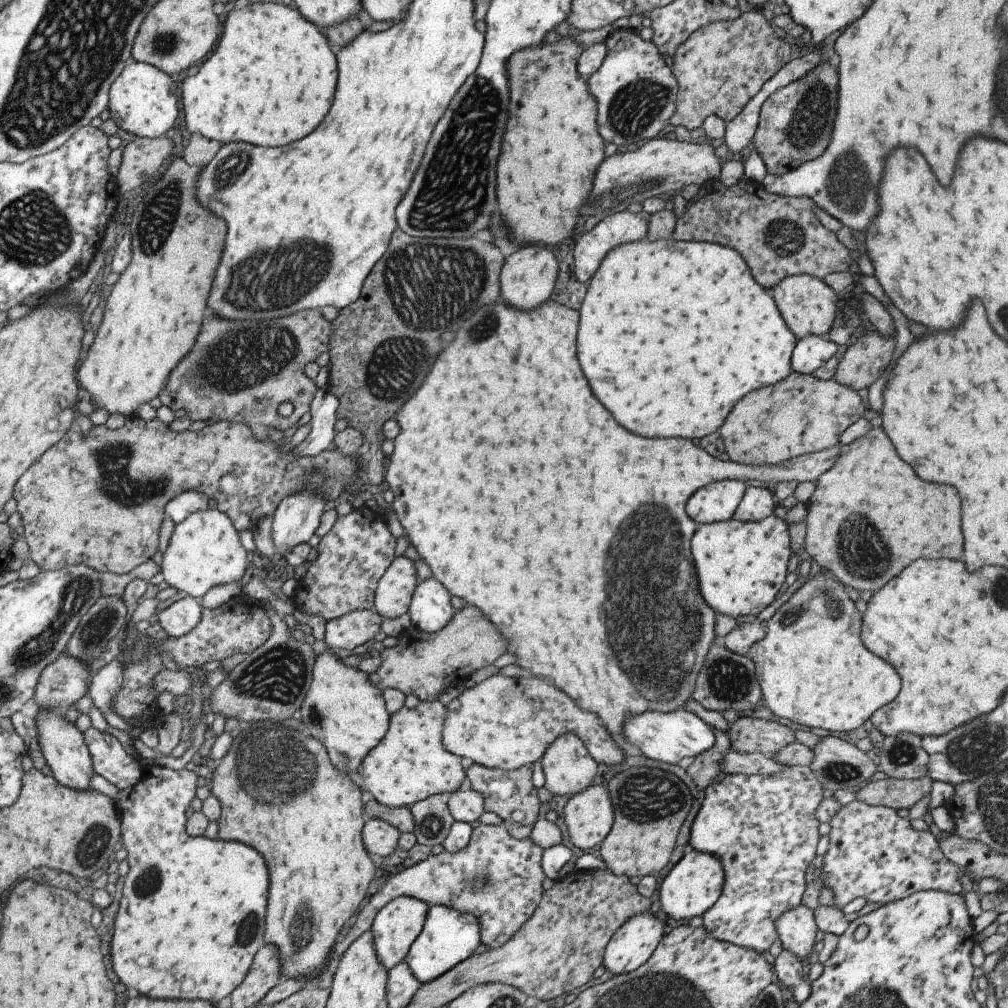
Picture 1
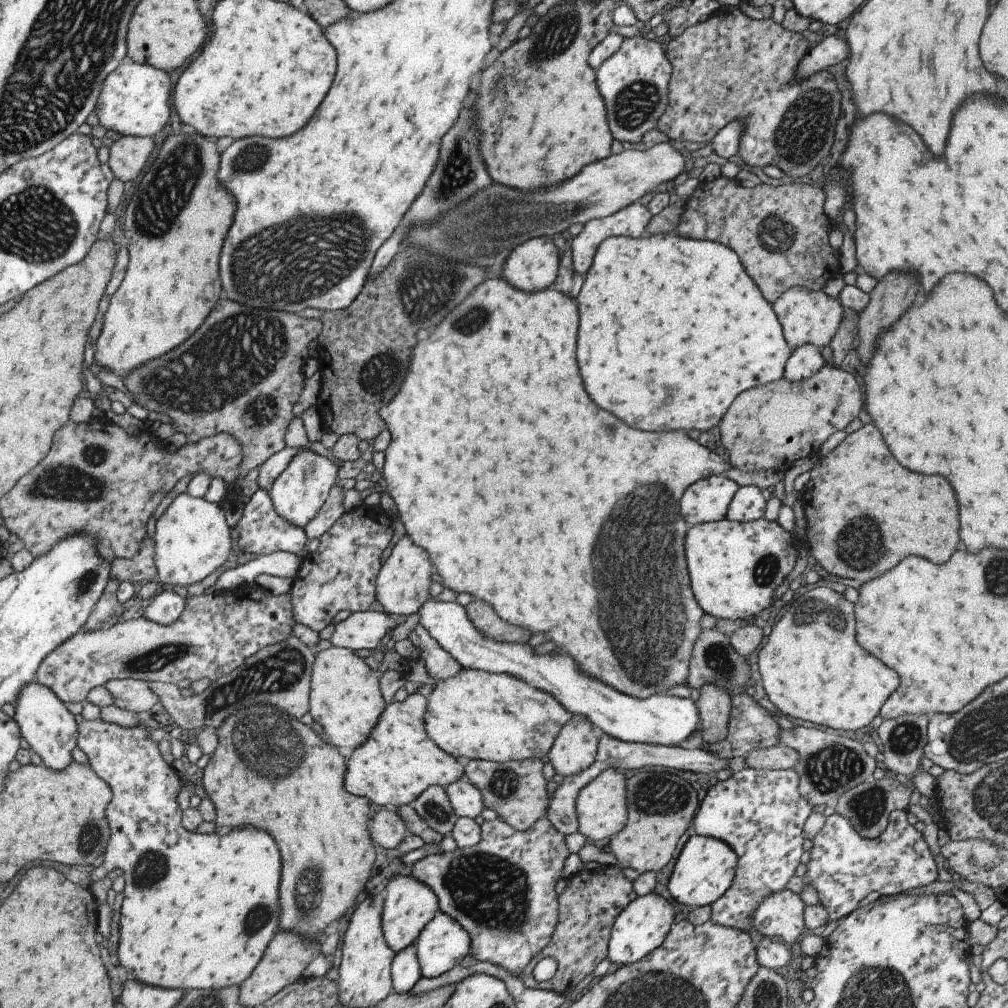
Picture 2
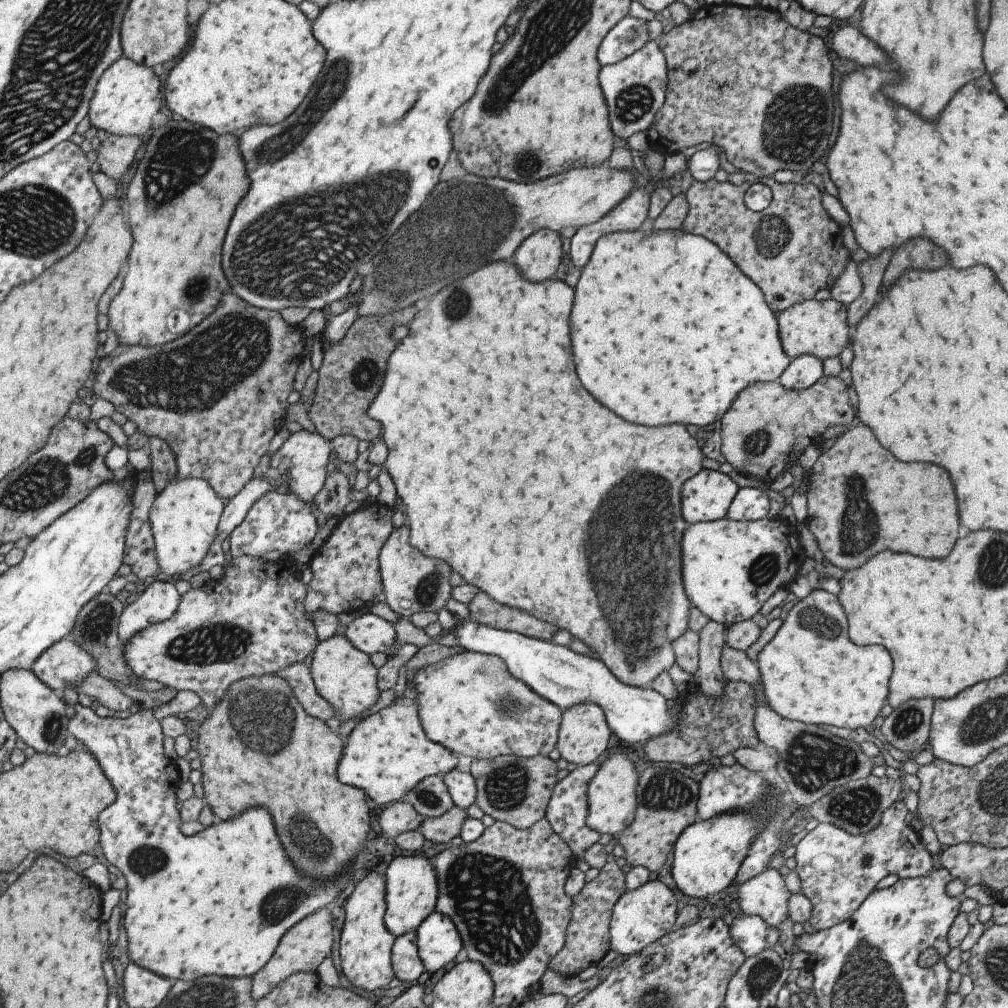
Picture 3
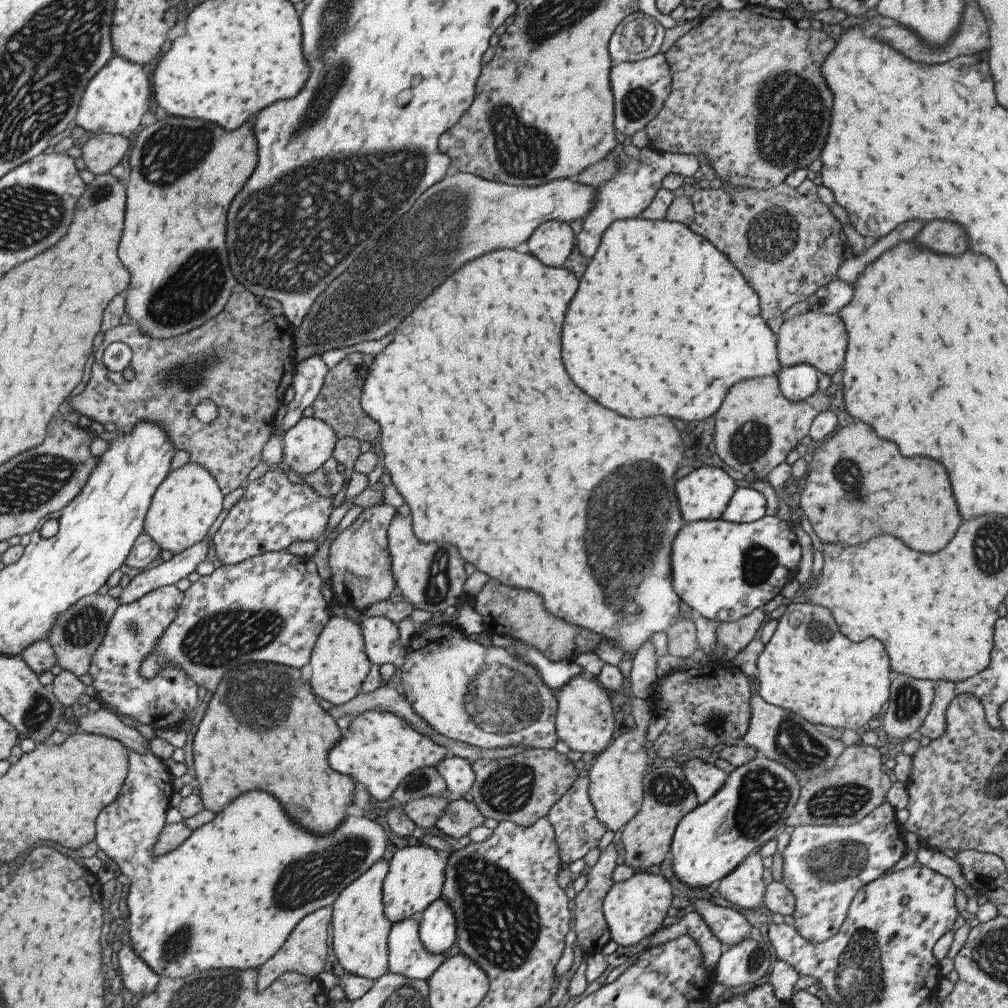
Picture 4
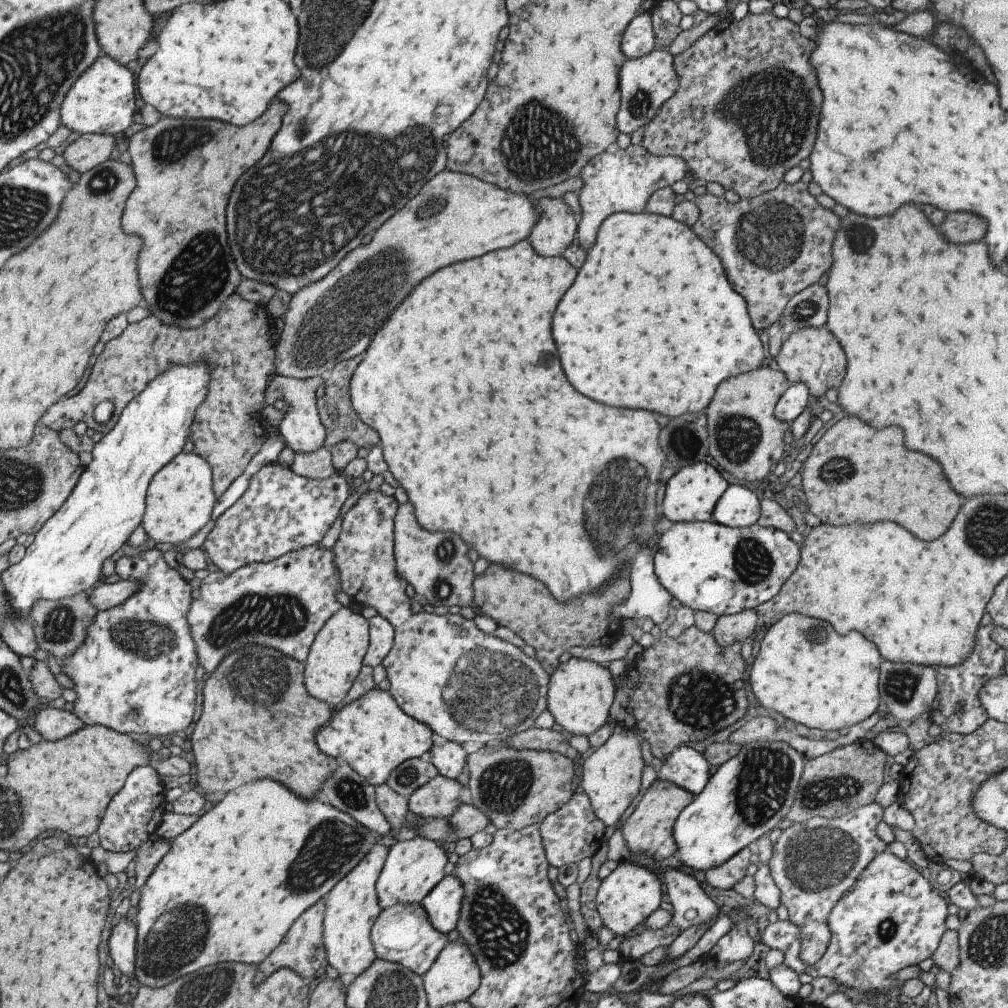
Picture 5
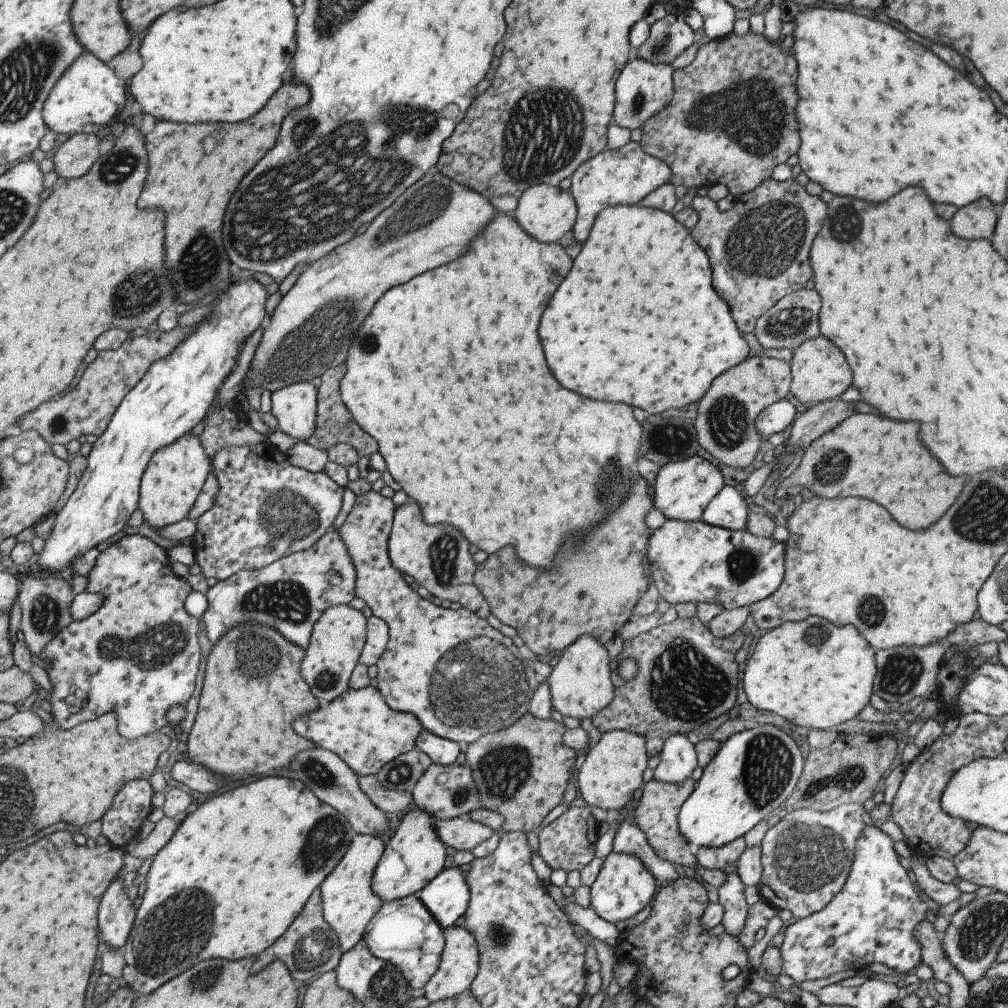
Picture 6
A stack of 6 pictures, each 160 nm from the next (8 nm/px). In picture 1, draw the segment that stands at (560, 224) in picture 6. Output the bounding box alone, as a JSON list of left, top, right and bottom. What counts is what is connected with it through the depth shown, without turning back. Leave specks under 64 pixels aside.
[499,244,558,311]

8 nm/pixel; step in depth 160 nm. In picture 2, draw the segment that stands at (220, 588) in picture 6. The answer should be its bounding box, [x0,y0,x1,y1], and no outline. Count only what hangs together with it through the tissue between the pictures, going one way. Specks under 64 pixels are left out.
[36,583,294,704]

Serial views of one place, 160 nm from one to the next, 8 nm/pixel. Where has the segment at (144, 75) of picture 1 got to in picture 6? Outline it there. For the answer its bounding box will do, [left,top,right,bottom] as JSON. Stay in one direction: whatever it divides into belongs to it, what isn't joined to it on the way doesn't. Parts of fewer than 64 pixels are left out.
[42,51,127,135]

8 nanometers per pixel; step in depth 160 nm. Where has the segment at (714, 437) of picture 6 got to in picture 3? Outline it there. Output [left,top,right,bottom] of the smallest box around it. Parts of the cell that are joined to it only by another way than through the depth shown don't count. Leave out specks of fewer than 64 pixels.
[720,377,856,480]

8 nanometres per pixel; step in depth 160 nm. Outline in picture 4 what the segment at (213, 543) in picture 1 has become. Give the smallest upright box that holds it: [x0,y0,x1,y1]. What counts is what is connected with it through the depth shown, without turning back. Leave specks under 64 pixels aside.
[145,460,221,555]

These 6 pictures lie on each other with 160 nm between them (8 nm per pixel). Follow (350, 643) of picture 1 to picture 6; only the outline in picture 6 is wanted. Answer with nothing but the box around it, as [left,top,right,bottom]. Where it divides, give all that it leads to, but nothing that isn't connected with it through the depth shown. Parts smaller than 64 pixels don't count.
[358,615,388,667]

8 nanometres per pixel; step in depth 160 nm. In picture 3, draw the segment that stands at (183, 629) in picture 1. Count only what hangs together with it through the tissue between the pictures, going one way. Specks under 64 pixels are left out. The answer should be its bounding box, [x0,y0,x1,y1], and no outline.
[118,580,180,647]

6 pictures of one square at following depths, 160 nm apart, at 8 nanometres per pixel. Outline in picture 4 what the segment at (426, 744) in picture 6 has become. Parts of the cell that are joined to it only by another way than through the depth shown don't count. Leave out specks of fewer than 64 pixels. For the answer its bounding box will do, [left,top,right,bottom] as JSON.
[436,754,474,798]

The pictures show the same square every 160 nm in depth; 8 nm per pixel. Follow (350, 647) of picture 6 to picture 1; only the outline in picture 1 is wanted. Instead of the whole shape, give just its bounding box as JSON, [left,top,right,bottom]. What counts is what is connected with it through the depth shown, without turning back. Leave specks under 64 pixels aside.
[300,651,390,773]

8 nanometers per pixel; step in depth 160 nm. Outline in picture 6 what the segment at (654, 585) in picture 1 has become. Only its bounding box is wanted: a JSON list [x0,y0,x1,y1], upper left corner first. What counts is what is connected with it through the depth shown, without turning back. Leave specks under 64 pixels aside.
[338,211,640,569]

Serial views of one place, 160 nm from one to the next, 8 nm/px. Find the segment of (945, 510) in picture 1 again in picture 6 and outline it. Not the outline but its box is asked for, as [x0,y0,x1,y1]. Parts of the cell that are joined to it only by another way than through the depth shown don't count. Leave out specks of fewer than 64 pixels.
[787,414,963,530]

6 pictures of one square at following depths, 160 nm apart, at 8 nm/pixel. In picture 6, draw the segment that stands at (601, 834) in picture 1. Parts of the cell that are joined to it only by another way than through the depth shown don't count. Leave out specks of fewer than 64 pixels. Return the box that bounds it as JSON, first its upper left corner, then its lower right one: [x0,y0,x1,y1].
[575,729,647,814]

